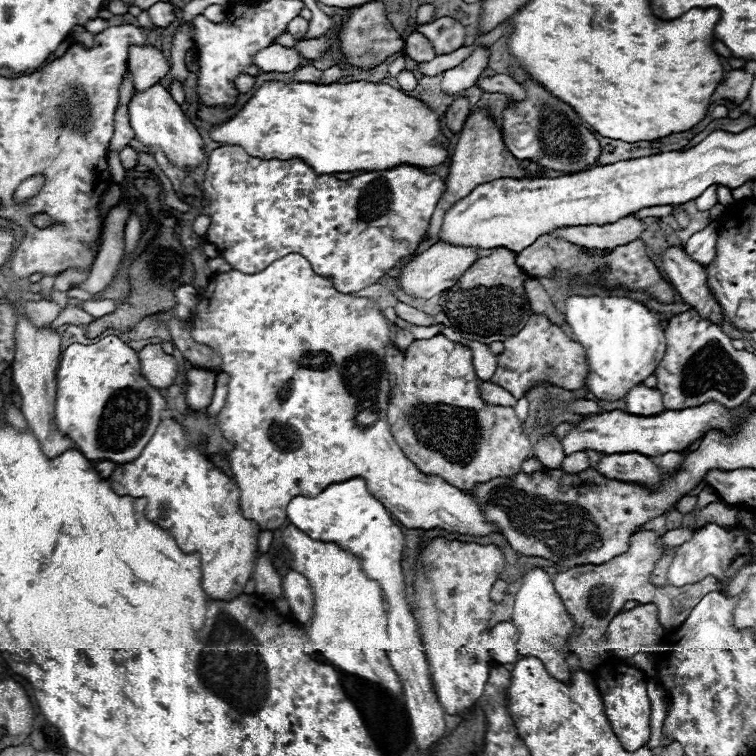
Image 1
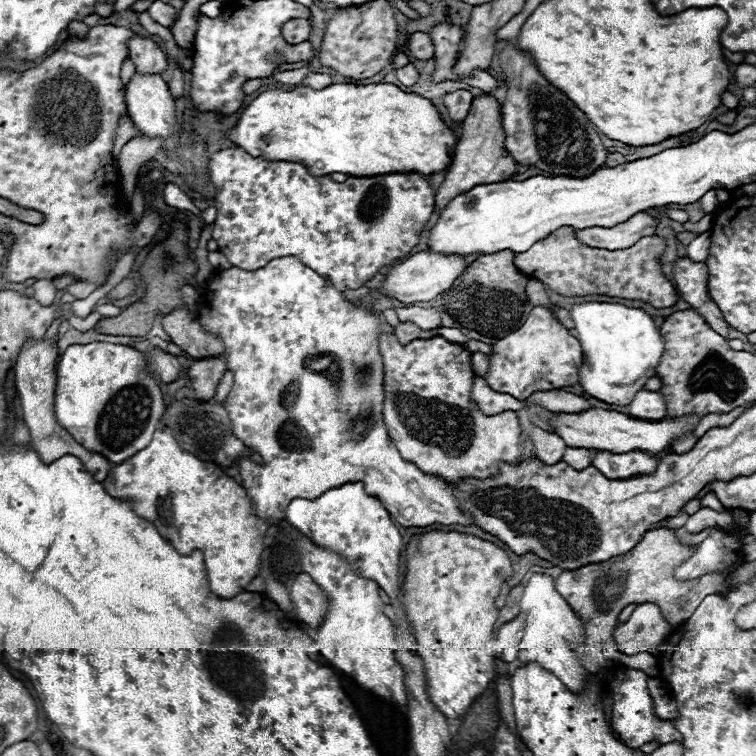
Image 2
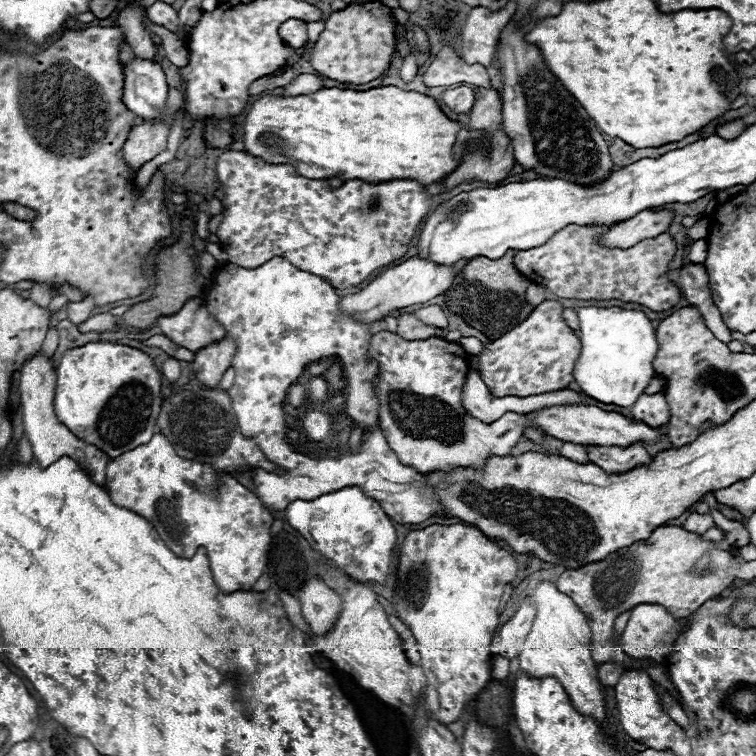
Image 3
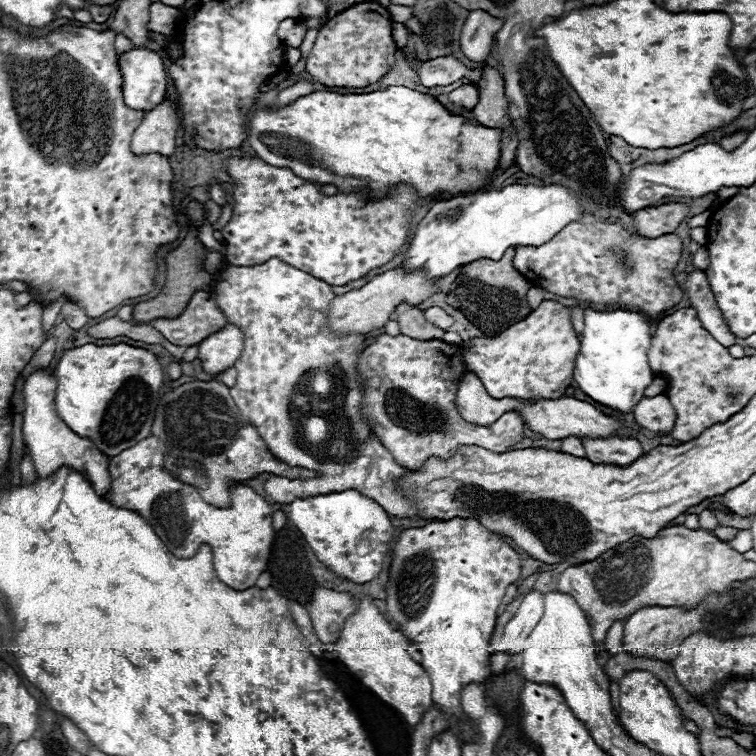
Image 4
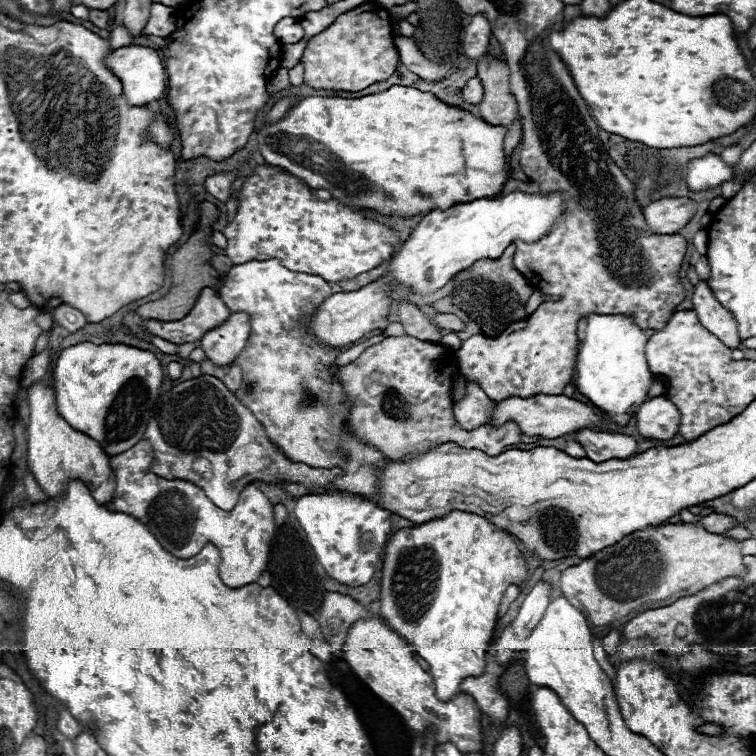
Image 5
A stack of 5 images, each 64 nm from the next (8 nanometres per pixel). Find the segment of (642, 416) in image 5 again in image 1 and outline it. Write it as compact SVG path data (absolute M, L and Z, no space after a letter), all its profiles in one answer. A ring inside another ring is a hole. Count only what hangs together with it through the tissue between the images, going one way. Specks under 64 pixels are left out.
M644 384L632 386L626 392L626 412L630 414L640 414L640 416L650 416L650 414L658 414L664 410L662 404L662 394L658 388L648 388Z

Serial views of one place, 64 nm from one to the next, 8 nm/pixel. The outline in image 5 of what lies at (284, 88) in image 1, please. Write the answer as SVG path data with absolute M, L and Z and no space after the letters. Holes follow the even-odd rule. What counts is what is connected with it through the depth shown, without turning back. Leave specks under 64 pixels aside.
M392 86L384 92L362 96L362 98L340 98L340 96L308 96L298 106L294 106L282 120L274 124L262 124L256 132L256 144L258 152L264 156L264 160L272 166L286 168L290 174L298 176L312 188L326 188L332 192L334 198L352 204L352 206L364 206L372 208L382 216L412 216L418 212L430 212L432 208L446 210L448 206L456 202L470 202L476 198L490 198L502 192L504 182L508 180L508 160L504 156L504 126L490 126L482 118L472 116L470 112L464 112L460 108L448 106L442 100L438 100L430 92L420 92L412 86Z

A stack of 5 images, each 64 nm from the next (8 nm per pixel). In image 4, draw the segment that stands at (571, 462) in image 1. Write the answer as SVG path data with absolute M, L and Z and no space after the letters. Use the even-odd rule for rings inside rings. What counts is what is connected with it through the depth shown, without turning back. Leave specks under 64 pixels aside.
M570 436L570 438L564 438L564 440L562 440L560 452L570 454L570 456L576 456L576 458L584 458L584 456L586 456L582 442L580 442L578 438L574 438L574 436Z

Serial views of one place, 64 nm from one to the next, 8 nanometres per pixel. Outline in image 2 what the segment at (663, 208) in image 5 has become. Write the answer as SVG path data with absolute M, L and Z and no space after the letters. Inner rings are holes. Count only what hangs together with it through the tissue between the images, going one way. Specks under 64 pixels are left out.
M638 212L632 218L628 218L622 224L616 224L612 228L584 228L576 230L576 238L594 248L606 248L606 250L620 250L620 248L630 248L636 244L642 236L652 236L656 230L656 224L650 214Z

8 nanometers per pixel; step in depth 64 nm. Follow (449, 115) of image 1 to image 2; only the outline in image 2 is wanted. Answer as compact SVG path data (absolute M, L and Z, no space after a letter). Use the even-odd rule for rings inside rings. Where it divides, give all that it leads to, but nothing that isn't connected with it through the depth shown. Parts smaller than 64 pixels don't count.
M456 90L456 92L444 96L444 104L446 104L446 110L448 110L452 122L462 122L468 116L468 110L472 104L472 94L466 90Z

